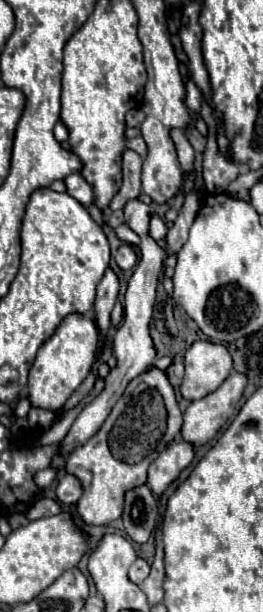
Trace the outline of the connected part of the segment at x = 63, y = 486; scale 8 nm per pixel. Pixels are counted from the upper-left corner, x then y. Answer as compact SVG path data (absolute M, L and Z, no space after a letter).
M65 475L59 483L57 483L57 499L65 505L73 505L77 503L77 499L81 497L81 483L77 481L77 477L73 475Z

